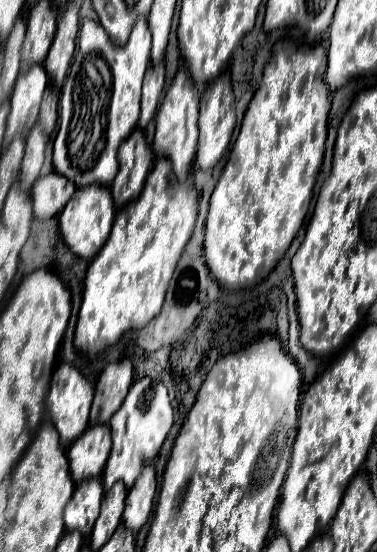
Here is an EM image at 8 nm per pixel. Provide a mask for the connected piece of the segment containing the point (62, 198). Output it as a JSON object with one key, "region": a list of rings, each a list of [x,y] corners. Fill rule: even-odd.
{"region":[[[50,172],[38,178],[30,192],[34,204],[34,218],[48,220],[60,214],[60,208],[68,204],[74,190],[76,186],[66,176],[60,176],[58,172]]]}

